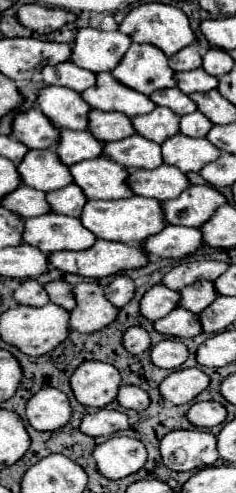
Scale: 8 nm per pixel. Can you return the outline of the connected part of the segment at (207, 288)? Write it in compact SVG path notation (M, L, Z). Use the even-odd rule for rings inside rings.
M200 280L188 288L182 288L180 294L182 294L180 304L194 314L200 314L204 308L208 308L218 298L214 282L210 280Z

